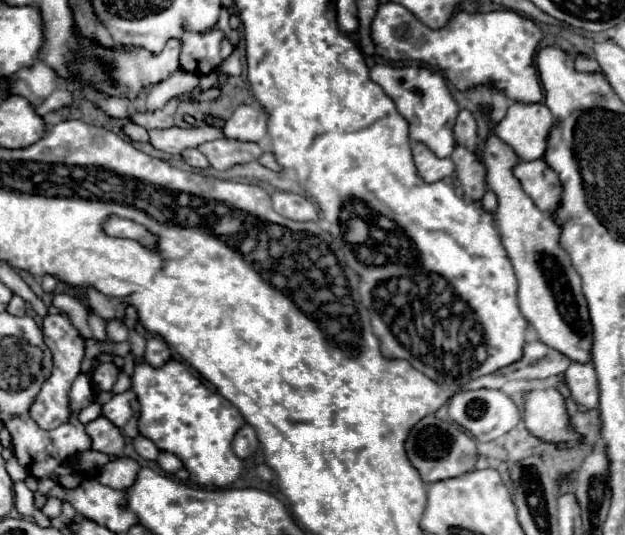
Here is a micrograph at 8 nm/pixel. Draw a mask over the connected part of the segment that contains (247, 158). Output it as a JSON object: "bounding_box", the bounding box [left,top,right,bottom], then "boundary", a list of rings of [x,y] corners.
{"bounding_box":[199,139,263,171],"boundary":[[[219,139],[213,143],[203,143],[199,147],[199,151],[205,153],[211,167],[215,167],[219,171],[225,171],[233,165],[257,161],[263,155],[263,149],[259,143],[235,141],[235,139]]]}

